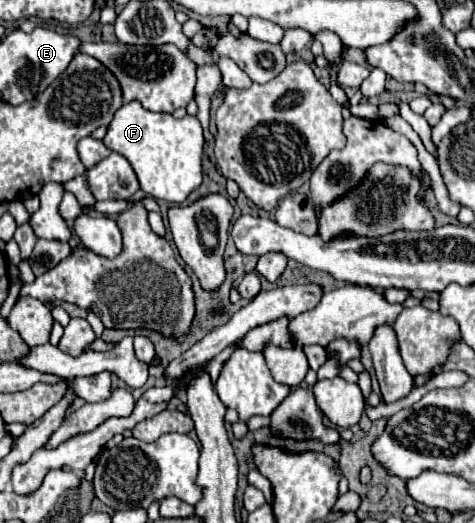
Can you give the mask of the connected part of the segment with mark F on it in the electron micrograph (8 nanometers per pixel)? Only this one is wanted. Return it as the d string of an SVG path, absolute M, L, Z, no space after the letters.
M127 102L115 112L103 142L131 162L141 182L141 190L153 198L181 204L203 182L201 158L205 138L203 128L195 116L187 114L179 120L165 112L145 110L141 102Z

